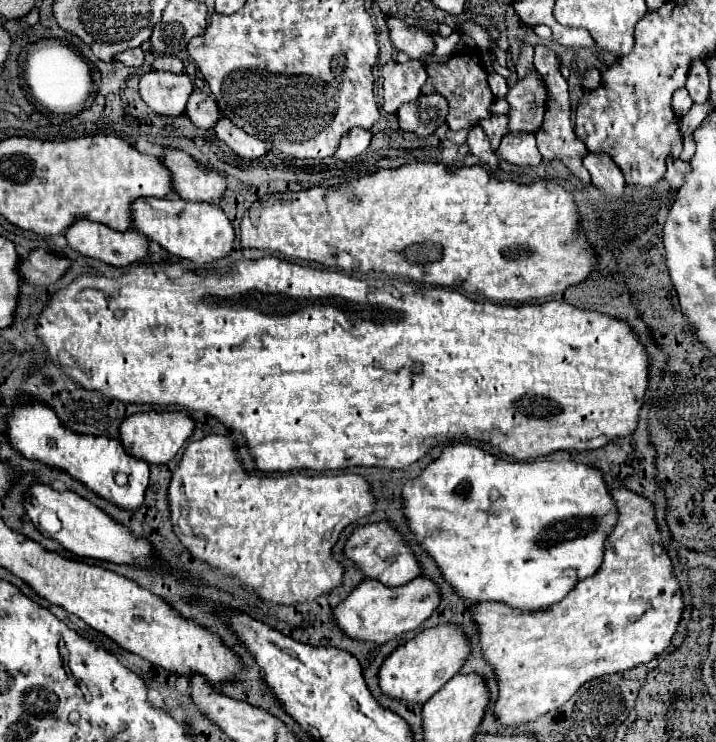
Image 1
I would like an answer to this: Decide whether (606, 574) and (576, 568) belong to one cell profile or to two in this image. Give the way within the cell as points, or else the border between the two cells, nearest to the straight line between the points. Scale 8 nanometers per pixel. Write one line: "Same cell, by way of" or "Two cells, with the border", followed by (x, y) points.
Two cells, with the border (541, 610), (561, 601), (581, 579), (586, 579), (597, 572), (603, 560), (606, 536), (609, 536), (617, 521)

